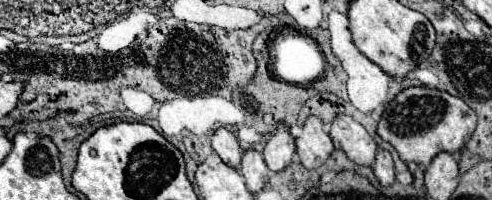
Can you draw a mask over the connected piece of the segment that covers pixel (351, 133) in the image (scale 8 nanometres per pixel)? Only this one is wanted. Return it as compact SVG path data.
M338 114L332 122L330 136L356 164L370 166L376 156L376 140L366 132L366 128L348 114Z

